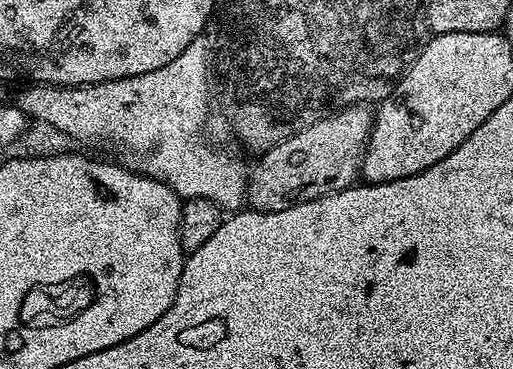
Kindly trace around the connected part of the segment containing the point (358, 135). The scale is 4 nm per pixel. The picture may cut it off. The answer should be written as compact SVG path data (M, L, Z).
M367 104L345 105L319 117L315 123L307 125L290 139L278 143L270 151L259 154L257 161L260 162L254 167L252 165L247 174L247 204L260 213L286 211L286 207L294 207L298 203L306 203L343 189L353 188L362 173L364 153L368 149L373 120L373 110Z

